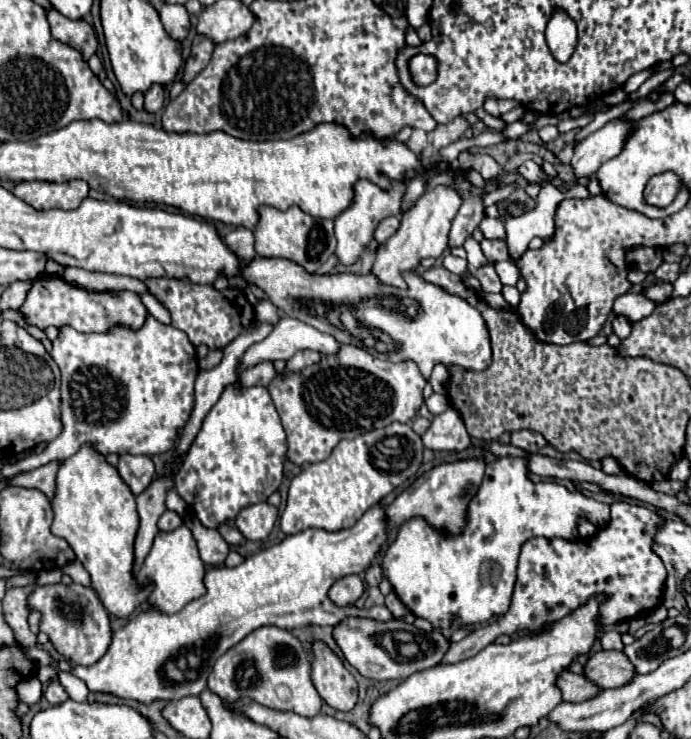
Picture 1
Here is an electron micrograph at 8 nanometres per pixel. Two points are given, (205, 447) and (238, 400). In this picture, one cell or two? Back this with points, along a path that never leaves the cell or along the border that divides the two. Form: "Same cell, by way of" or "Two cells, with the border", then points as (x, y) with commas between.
Same cell, by way of (216, 430)

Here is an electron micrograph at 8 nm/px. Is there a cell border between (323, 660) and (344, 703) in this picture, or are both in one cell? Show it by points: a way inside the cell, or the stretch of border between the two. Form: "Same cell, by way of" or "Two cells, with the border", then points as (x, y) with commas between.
Same cell, by way of (337, 681)

